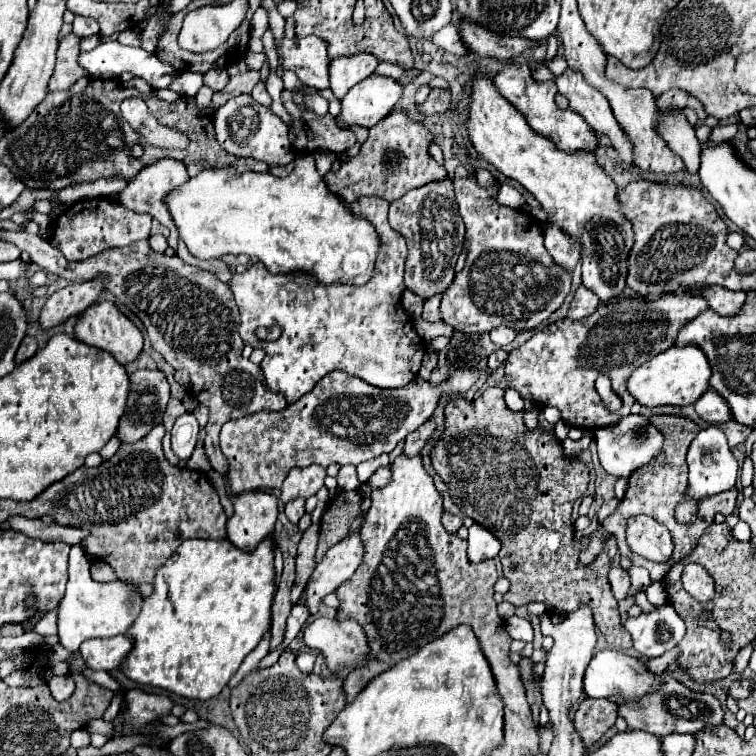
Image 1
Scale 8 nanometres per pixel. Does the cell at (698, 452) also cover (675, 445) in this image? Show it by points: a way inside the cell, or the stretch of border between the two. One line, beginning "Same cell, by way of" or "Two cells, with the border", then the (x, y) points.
Two cells, with the border (701, 430), (688, 448), (688, 487), (685, 495), (683, 495), (683, 500), (679, 504)

